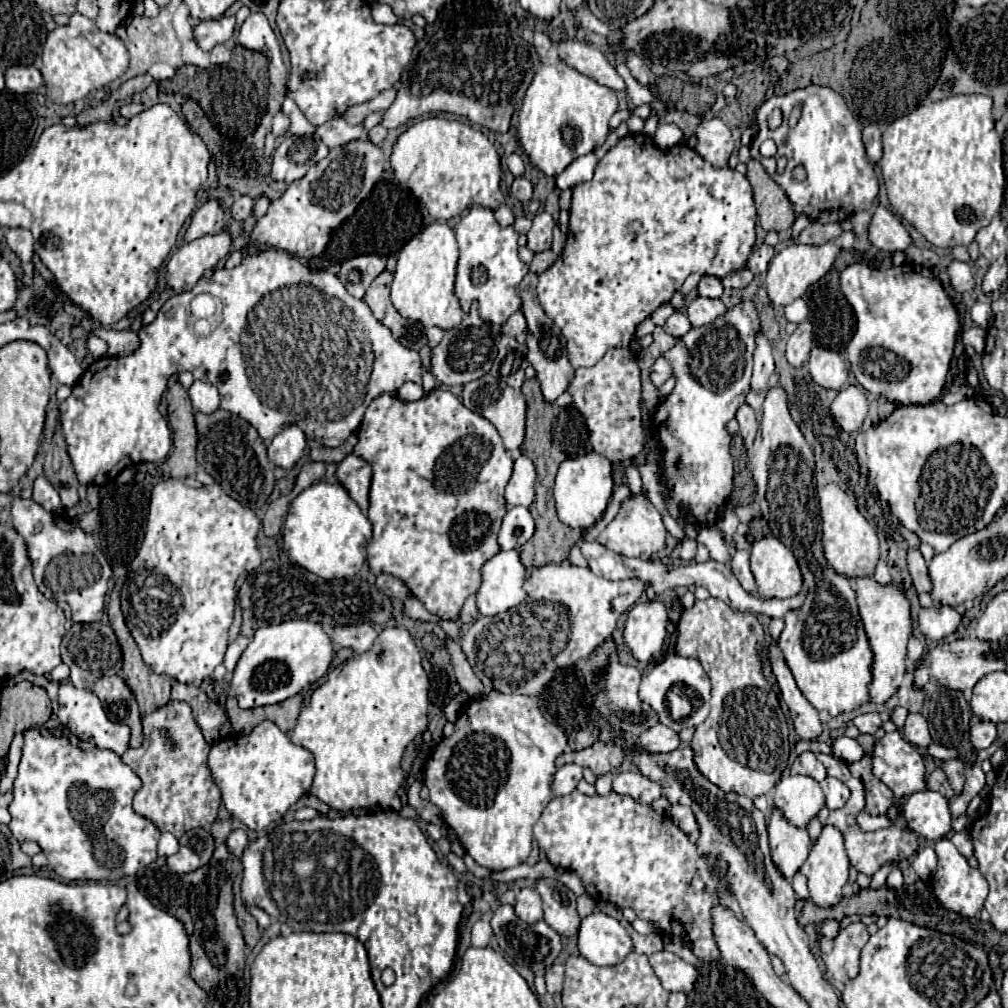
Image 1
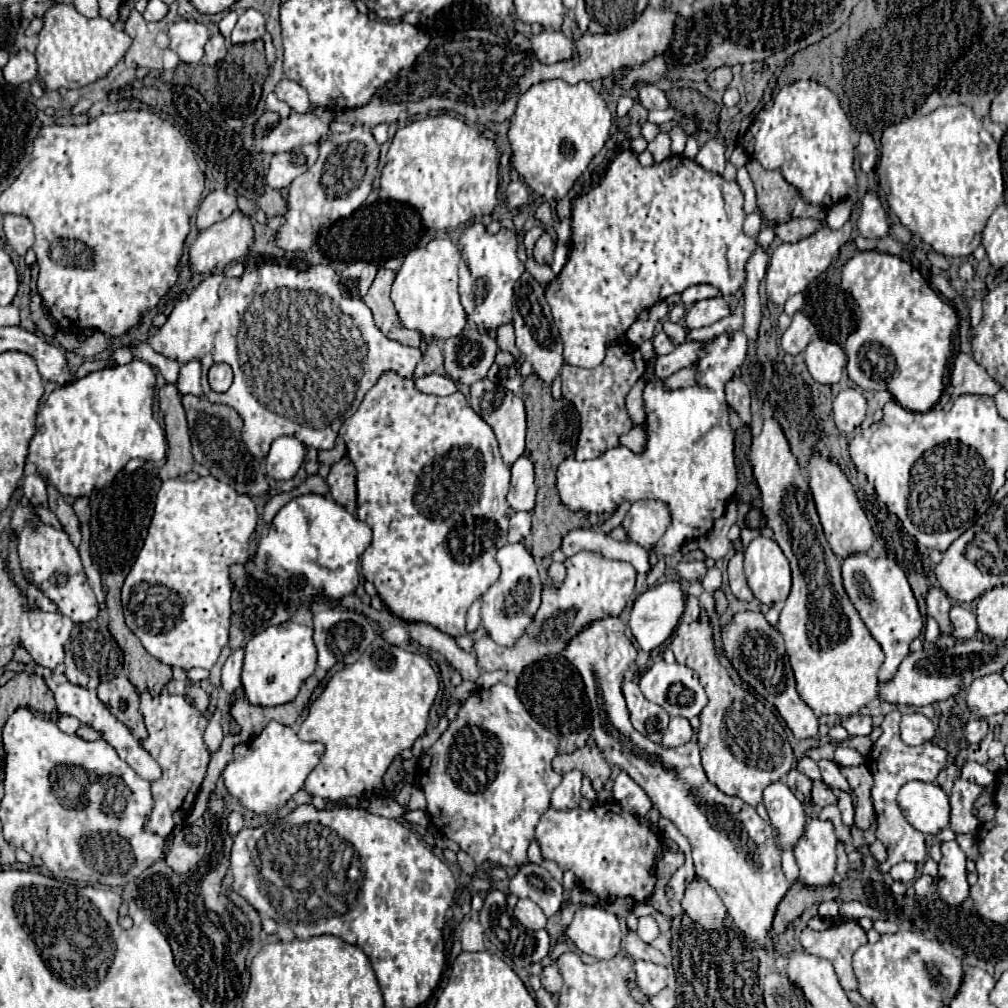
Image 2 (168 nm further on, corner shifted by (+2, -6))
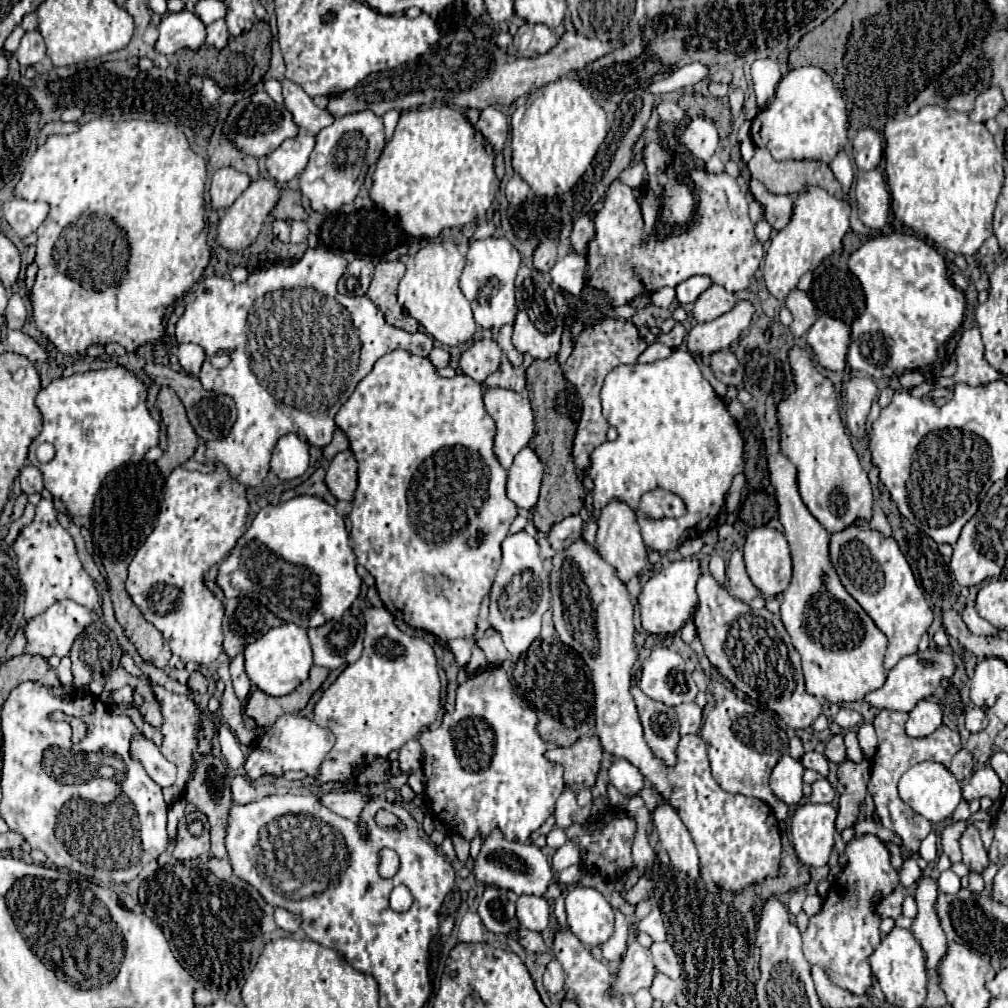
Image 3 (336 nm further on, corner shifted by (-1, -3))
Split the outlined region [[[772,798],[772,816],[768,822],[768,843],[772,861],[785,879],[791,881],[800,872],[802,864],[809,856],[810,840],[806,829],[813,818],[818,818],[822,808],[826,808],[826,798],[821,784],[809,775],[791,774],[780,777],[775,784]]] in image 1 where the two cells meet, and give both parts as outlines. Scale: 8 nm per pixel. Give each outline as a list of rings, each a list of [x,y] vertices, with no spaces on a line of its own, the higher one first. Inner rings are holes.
[[[791,774],[780,777],[771,793],[772,810],[779,810],[793,827],[808,829],[809,822],[826,808],[821,784],[809,775]]]
[[[772,810],[770,819],[768,843],[772,861],[781,875],[791,881],[809,856],[811,844],[808,831],[793,827],[779,810]]]

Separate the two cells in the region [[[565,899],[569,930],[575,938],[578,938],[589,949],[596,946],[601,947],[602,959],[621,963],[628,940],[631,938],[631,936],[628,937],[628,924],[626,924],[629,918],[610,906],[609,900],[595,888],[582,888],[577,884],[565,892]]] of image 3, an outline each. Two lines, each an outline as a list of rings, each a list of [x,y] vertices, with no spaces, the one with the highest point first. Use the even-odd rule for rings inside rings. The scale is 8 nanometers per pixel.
[[[577,884],[565,892],[565,899],[569,930],[584,946],[601,947],[612,938],[616,909],[598,890]]]
[[[616,910],[614,934],[612,934],[612,938],[608,942],[604,942],[601,946],[602,959],[621,963],[628,940],[631,938],[631,936],[628,937],[628,924],[626,924],[626,921],[629,921],[629,918]]]

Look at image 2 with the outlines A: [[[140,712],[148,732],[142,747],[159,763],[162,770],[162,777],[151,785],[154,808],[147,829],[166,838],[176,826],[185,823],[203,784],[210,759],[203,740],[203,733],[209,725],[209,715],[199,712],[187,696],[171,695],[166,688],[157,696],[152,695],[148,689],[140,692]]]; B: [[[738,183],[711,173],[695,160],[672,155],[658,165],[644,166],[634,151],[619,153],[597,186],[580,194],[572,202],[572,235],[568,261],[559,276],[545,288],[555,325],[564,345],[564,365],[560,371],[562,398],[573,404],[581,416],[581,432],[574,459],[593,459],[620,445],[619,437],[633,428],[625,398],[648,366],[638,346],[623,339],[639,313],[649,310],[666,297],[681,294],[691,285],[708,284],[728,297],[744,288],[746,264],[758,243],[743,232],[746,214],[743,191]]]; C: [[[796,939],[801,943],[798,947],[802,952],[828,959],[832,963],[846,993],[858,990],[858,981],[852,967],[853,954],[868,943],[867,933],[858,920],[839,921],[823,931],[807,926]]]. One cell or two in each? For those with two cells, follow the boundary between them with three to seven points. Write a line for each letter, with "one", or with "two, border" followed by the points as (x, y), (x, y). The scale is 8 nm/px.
A: one
B: two, border (622, 339), (614, 341), (595, 366), (586, 368), (564, 364)
C: one

